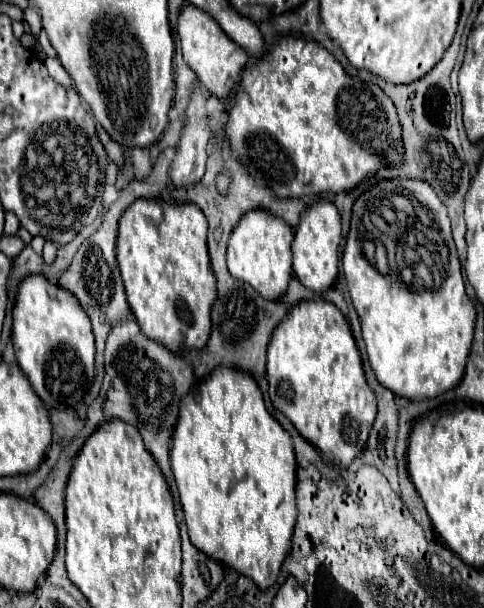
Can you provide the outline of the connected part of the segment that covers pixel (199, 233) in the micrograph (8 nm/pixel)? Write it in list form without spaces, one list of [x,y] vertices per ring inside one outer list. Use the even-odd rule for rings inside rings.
[[[139,198],[121,218],[117,234],[117,264],[127,292],[127,302],[141,332],[173,350],[203,348],[211,332],[211,304],[215,300],[215,278],[207,256],[207,220],[195,204]]]

